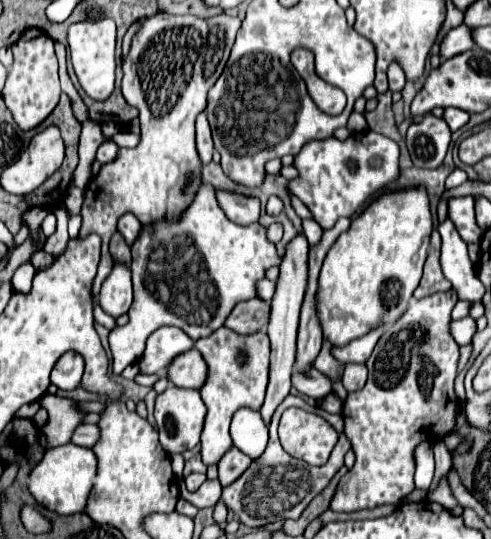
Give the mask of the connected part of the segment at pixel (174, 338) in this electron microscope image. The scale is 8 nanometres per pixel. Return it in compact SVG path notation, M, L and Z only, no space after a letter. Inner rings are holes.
M159 327L151 337L147 339L145 353L139 361L139 373L151 375L151 373L163 373L167 365L179 355L193 347L193 341L177 327Z

